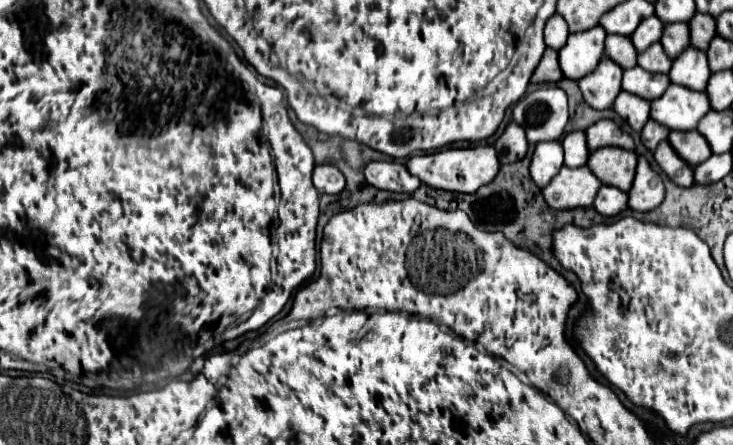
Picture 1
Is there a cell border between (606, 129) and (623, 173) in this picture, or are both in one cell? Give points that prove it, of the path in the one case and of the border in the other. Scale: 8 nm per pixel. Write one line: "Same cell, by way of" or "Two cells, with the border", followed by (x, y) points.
Two cells, with the border (591, 152), (596, 151), (596, 149), (601, 149), (602, 147), (609, 146), (621, 147), (622, 149), (634, 151)

